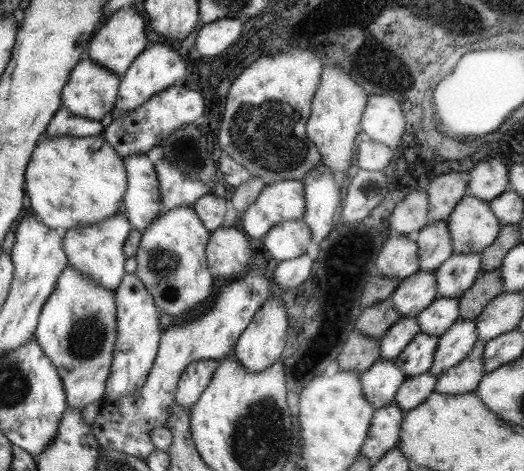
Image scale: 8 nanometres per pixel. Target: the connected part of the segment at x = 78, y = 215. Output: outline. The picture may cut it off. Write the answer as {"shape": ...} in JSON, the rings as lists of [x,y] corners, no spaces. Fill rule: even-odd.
{"shape":[[[102,134],[74,138],[67,136],[40,138],[33,148],[24,173],[24,190],[33,214],[51,230],[61,233],[107,220],[108,216],[122,214],[122,199],[126,191],[126,172],[122,158],[104,140]]]}

